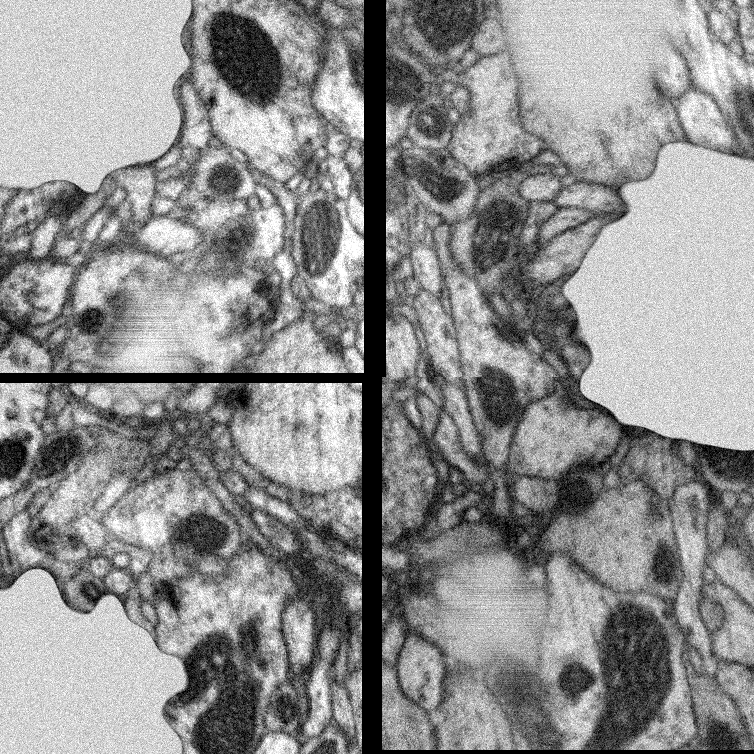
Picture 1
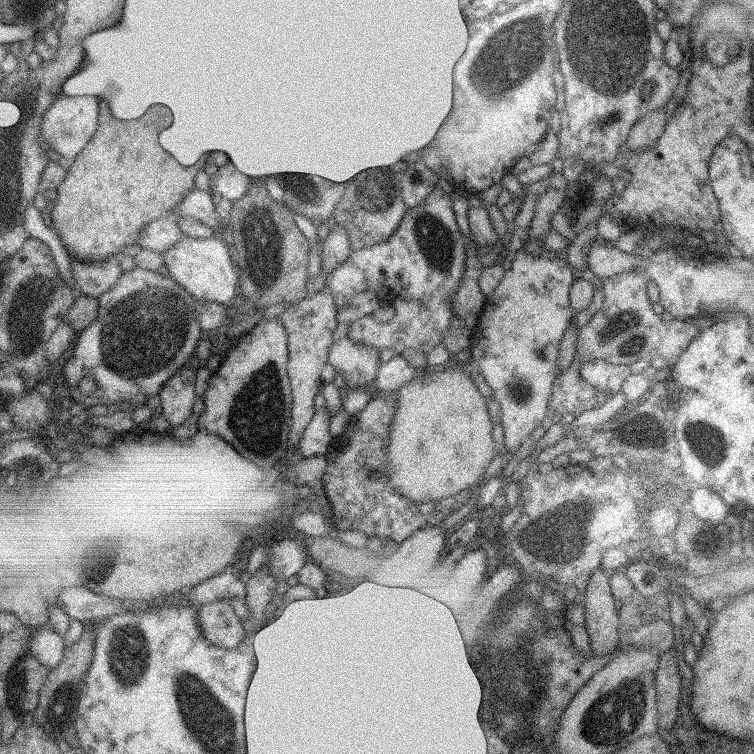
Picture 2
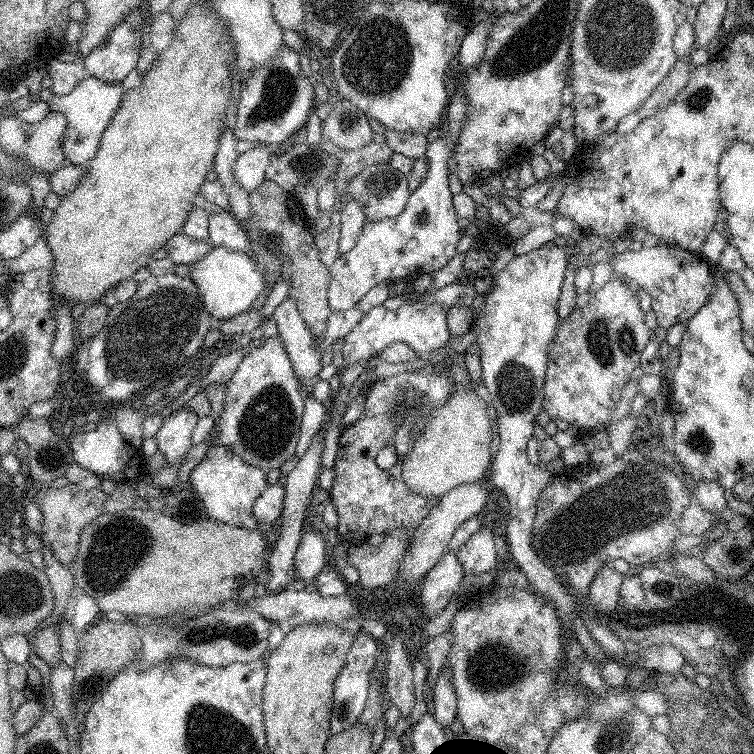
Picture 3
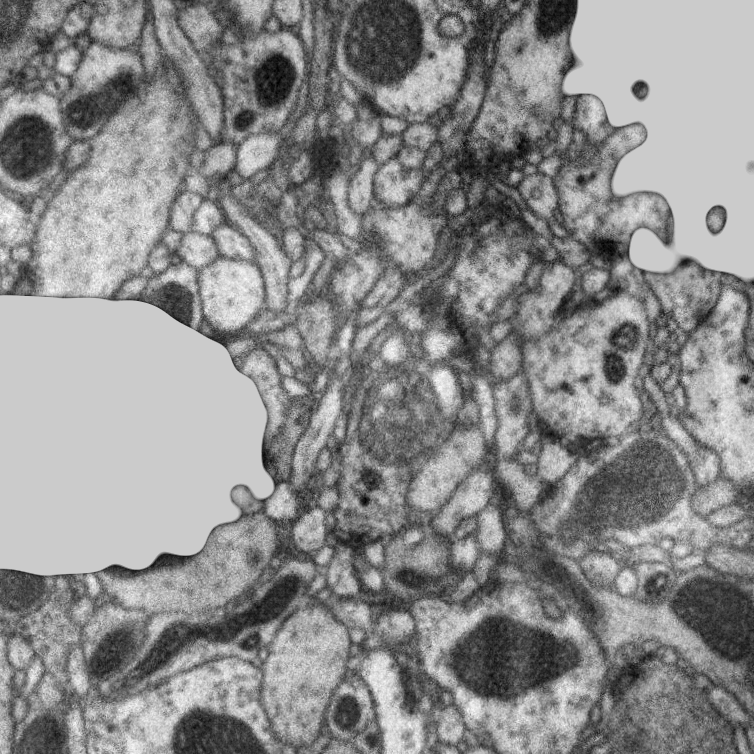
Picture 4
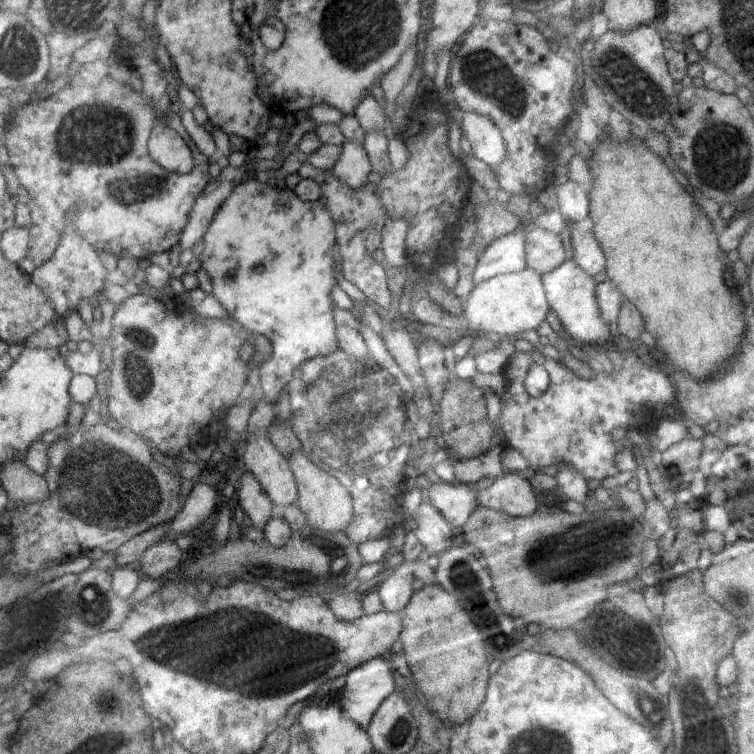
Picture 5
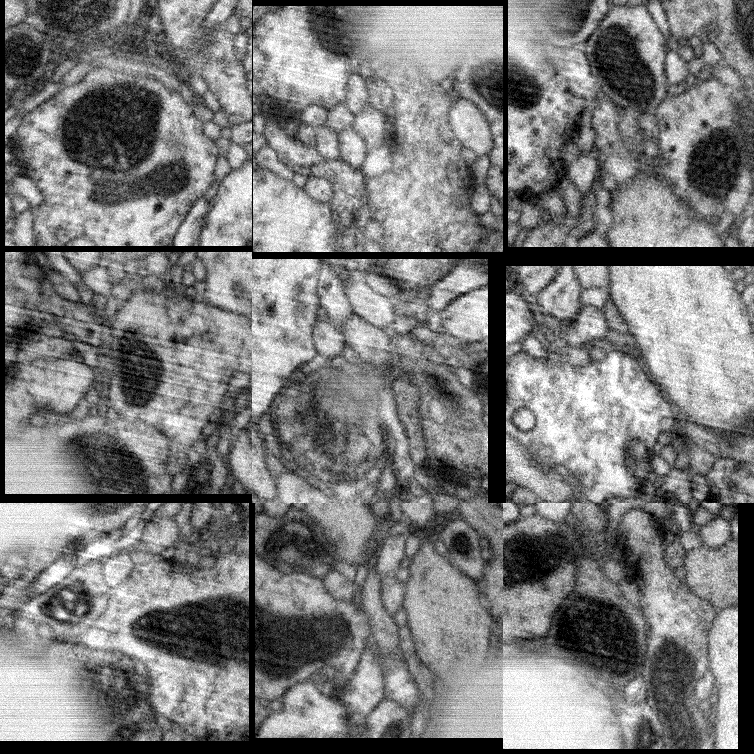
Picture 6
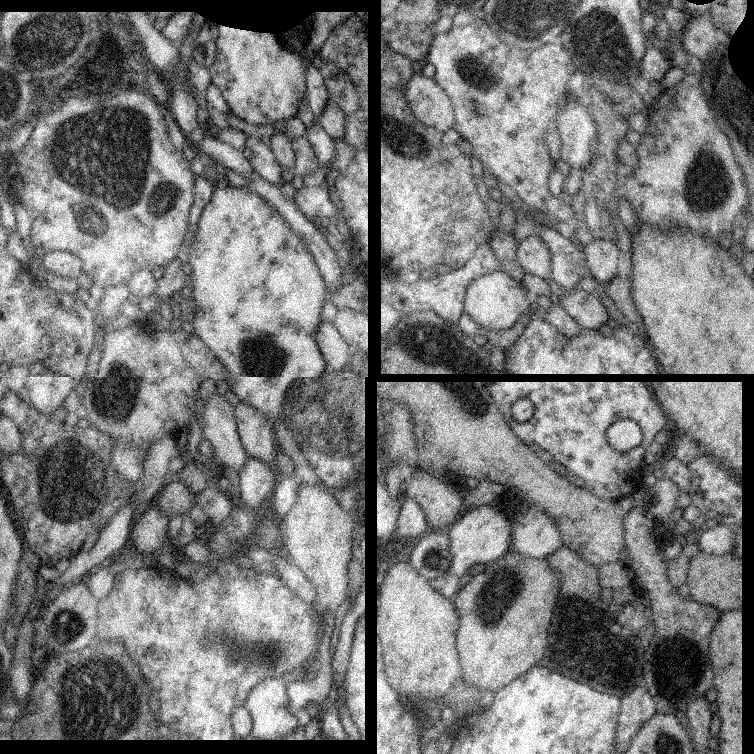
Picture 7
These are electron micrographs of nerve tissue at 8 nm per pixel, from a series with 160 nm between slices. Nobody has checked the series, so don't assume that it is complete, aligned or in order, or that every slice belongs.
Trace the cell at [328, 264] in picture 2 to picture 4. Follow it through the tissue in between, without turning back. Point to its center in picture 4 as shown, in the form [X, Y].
[361, 190]

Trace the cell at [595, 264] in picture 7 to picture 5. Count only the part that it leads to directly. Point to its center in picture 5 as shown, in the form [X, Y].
[587, 252]

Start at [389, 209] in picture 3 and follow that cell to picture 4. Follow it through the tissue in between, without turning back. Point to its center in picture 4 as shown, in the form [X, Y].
[395, 186]

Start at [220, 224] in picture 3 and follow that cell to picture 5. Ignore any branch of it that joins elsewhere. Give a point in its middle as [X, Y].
[507, 254]

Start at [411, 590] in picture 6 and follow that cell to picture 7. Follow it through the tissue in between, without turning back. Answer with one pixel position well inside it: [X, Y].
[420, 633]

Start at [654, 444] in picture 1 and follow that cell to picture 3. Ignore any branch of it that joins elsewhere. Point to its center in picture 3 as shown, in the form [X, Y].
[65, 511]

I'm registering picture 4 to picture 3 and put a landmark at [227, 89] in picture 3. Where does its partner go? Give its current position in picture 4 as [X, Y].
[222, 87]

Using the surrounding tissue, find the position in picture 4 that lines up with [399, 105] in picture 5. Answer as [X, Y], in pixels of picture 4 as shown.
[354, 105]

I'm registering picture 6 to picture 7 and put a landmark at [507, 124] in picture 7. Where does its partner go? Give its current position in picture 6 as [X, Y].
[529, 129]

